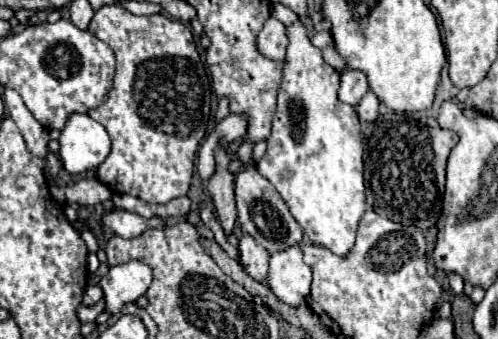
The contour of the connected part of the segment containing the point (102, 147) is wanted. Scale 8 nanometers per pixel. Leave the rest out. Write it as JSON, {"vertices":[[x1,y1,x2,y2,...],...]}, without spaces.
{"vertices":[[86,113,70,115,60,143,60,161,70,175,96,171,110,153,110,137,106,129]]}

